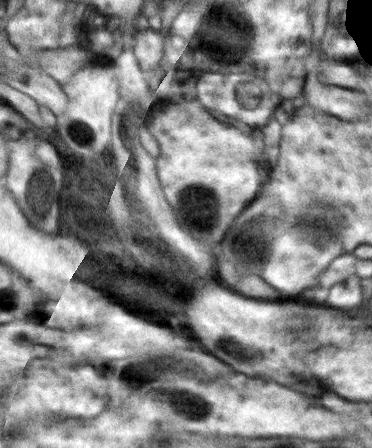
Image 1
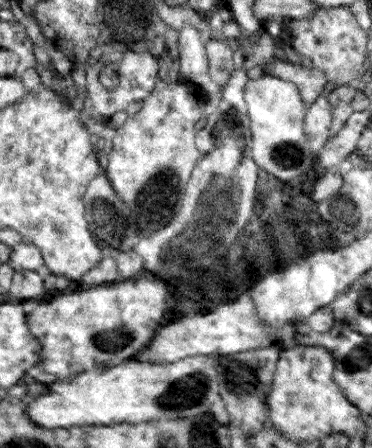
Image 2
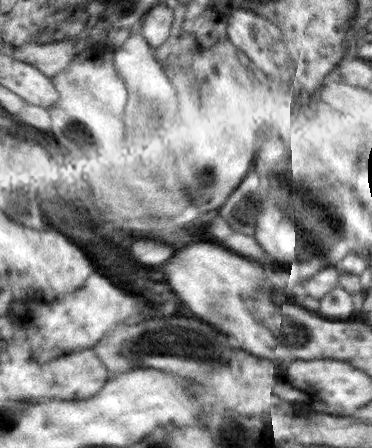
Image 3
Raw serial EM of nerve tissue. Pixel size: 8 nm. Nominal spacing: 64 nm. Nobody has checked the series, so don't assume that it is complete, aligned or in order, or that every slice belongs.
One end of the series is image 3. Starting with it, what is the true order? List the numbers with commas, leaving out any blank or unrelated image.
3, 1, 2

